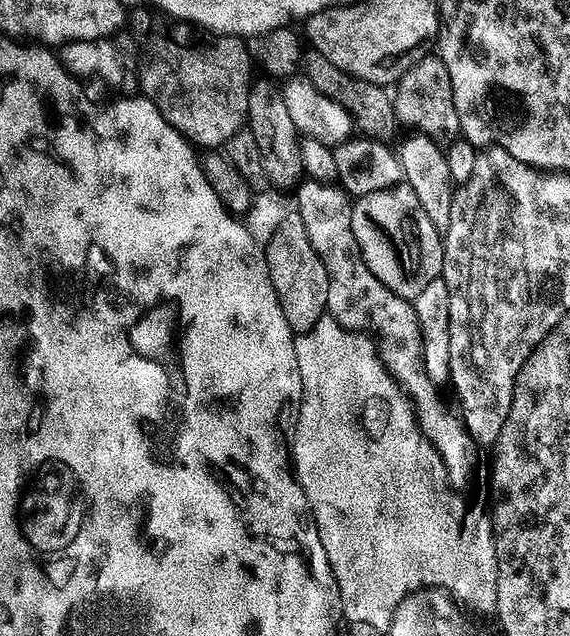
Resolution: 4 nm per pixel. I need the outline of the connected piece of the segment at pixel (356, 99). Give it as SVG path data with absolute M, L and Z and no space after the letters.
M312 51L304 54L303 76L320 93L327 95L327 99L331 99L335 103L339 103L339 107L343 107L343 111L353 120L354 130L358 134L364 135L374 141L388 142L390 140L389 136L396 129L399 129L399 122L393 111L393 98L386 86L376 85L370 81L353 77L350 73L339 71L339 67L327 63L327 59L323 59L323 55Z

